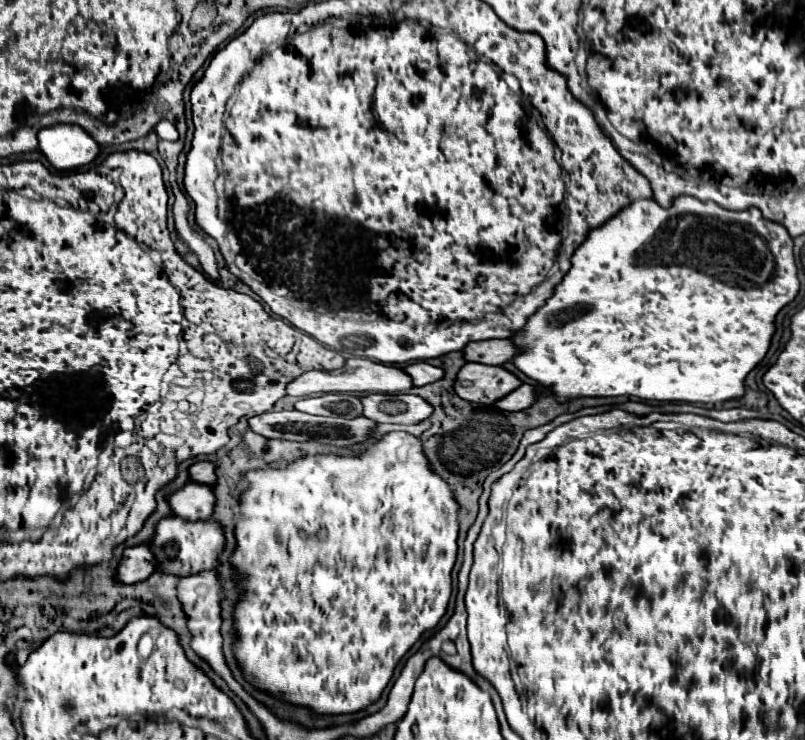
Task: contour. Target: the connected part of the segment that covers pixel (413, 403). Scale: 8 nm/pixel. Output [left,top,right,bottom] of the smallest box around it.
[361,394,433,424]

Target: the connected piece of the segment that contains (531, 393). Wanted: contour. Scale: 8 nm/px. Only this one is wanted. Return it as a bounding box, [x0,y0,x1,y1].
[493,384,537,412]

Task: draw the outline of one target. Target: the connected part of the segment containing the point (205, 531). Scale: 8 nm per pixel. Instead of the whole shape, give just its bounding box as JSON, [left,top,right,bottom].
[149,518,225,578]

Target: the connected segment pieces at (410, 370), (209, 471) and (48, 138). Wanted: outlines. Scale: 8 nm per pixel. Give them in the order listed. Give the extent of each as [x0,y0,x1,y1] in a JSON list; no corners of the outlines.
[[403,362,443,386],[189,462,215,486],[37,126,99,170]]

